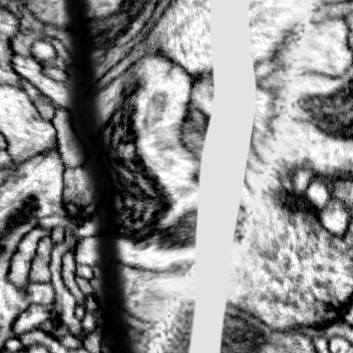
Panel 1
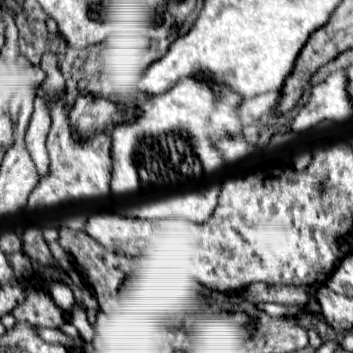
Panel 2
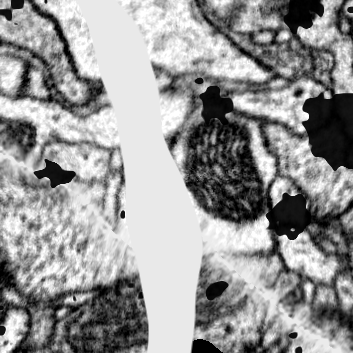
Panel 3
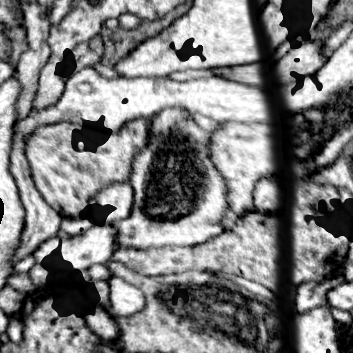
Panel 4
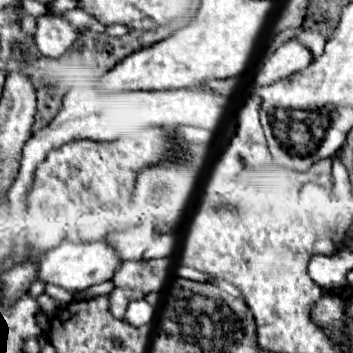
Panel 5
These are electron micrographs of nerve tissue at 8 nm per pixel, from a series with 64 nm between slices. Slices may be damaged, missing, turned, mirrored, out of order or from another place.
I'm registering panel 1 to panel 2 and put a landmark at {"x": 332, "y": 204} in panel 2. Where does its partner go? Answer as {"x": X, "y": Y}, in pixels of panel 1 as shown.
{"x": 346, "y": 237}

